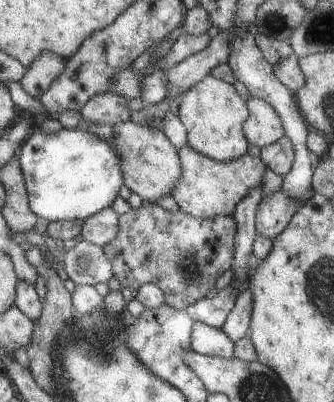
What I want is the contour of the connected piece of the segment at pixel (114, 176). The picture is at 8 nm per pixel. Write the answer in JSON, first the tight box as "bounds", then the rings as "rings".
{"bounds":[19,128,125,221],"rings":[[[62,128],[47,134],[37,129],[21,146],[19,157],[30,209],[46,221],[86,220],[110,206],[125,184],[116,149],[88,131]]]}

